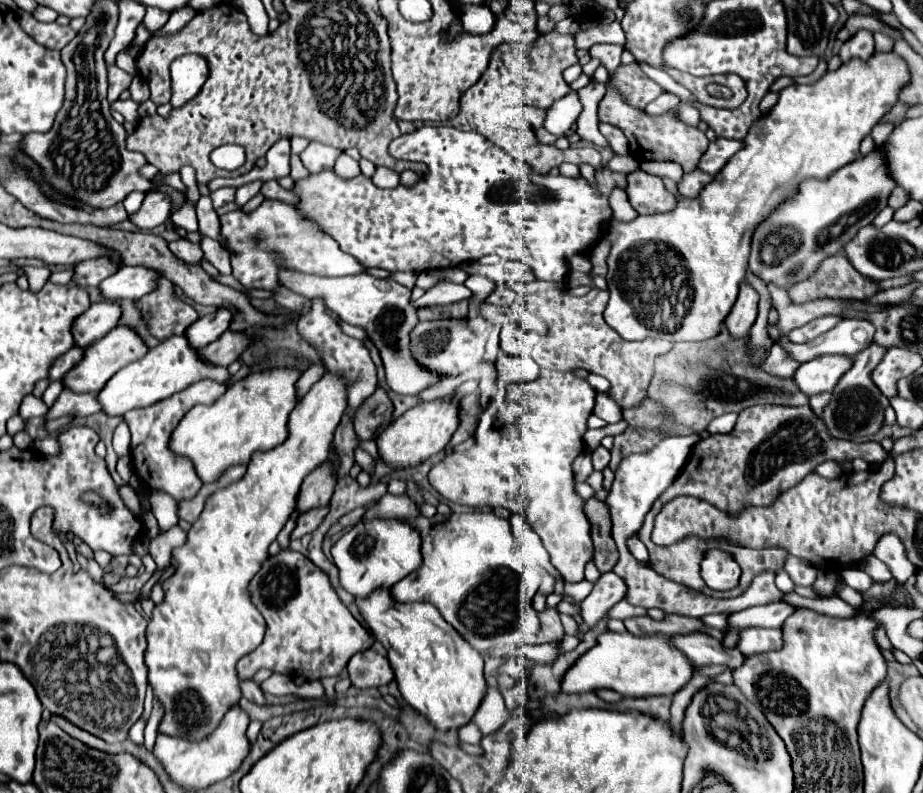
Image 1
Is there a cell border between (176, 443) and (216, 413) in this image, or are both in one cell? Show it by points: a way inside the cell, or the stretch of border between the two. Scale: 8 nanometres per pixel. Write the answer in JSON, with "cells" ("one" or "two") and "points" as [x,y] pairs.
{"cells":"one","points":[[196,427]]}

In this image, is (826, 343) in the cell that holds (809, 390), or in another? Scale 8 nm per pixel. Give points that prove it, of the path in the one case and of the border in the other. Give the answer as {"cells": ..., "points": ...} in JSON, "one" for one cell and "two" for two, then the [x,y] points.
{"cells":"two","points":[[800,363],[809,362],[809,360],[817,359],[817,356],[824,355],[845,355],[852,357]]}

